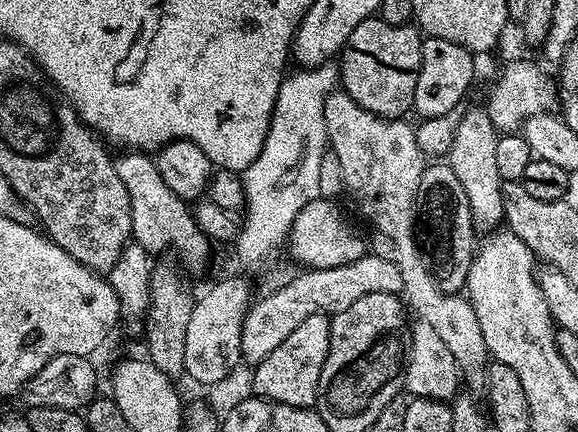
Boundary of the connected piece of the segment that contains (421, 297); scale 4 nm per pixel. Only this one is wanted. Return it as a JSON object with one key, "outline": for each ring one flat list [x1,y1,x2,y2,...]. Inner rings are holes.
{"outline":[[335,91,329,96,323,107,323,119,327,123,328,148,339,159,344,192,353,196,358,211,374,225,372,228,395,243,395,261,399,275,403,275,401,293,404,304,412,312,414,309,420,320,431,323,447,351,451,351,464,384,466,381,474,389,474,394,484,394,485,375,491,358,487,343,483,343,479,319,475,319,475,311,468,299,445,293,437,286,417,245,415,195,419,191,419,179,427,157,417,142,416,128,412,124,409,126,408,120,380,117,359,107,359,103,344,91]]}

